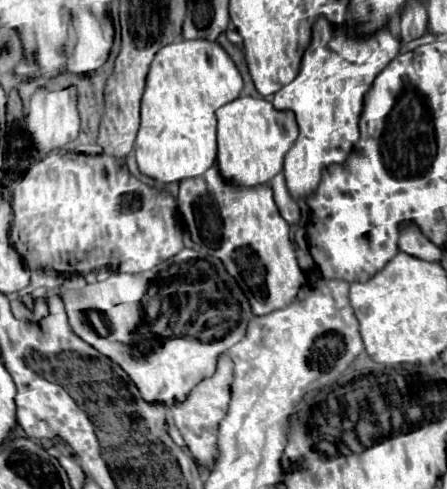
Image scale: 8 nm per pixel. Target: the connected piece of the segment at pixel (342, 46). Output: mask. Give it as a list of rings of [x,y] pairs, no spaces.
[[[325,18],[315,22],[313,40],[303,54],[297,78],[273,96],[273,106],[279,112],[293,112],[299,128],[299,136],[283,164],[285,182],[295,200],[313,196],[321,182],[321,172],[329,164],[347,160],[353,144],[359,140],[363,98],[375,76],[399,54],[399,46],[389,28],[367,38],[355,38],[351,30],[339,32]]]

